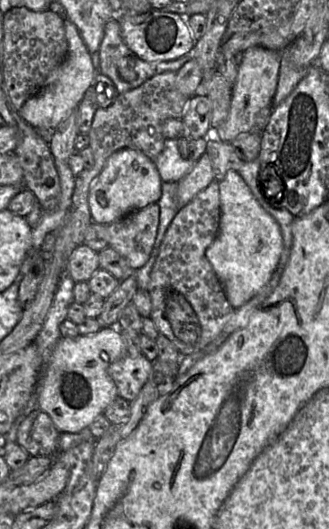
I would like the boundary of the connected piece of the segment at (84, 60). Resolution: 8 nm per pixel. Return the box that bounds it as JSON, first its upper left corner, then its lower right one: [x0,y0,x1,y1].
[17,19,97,132]

